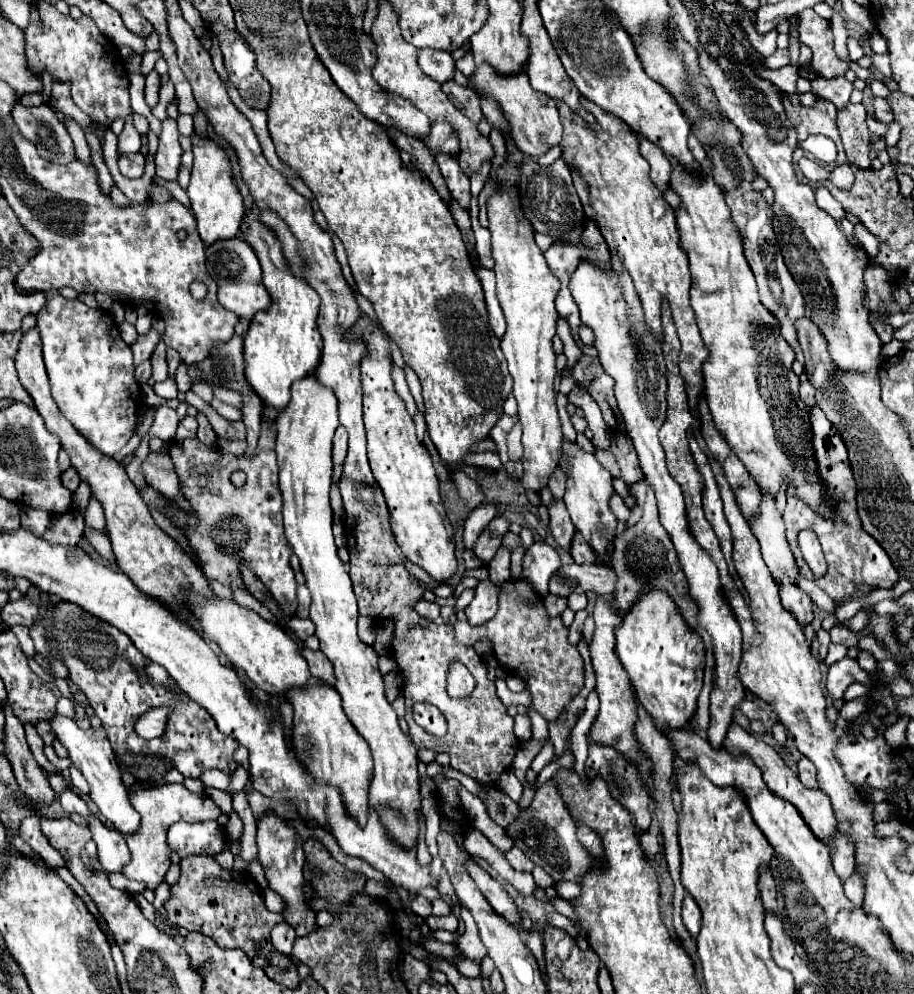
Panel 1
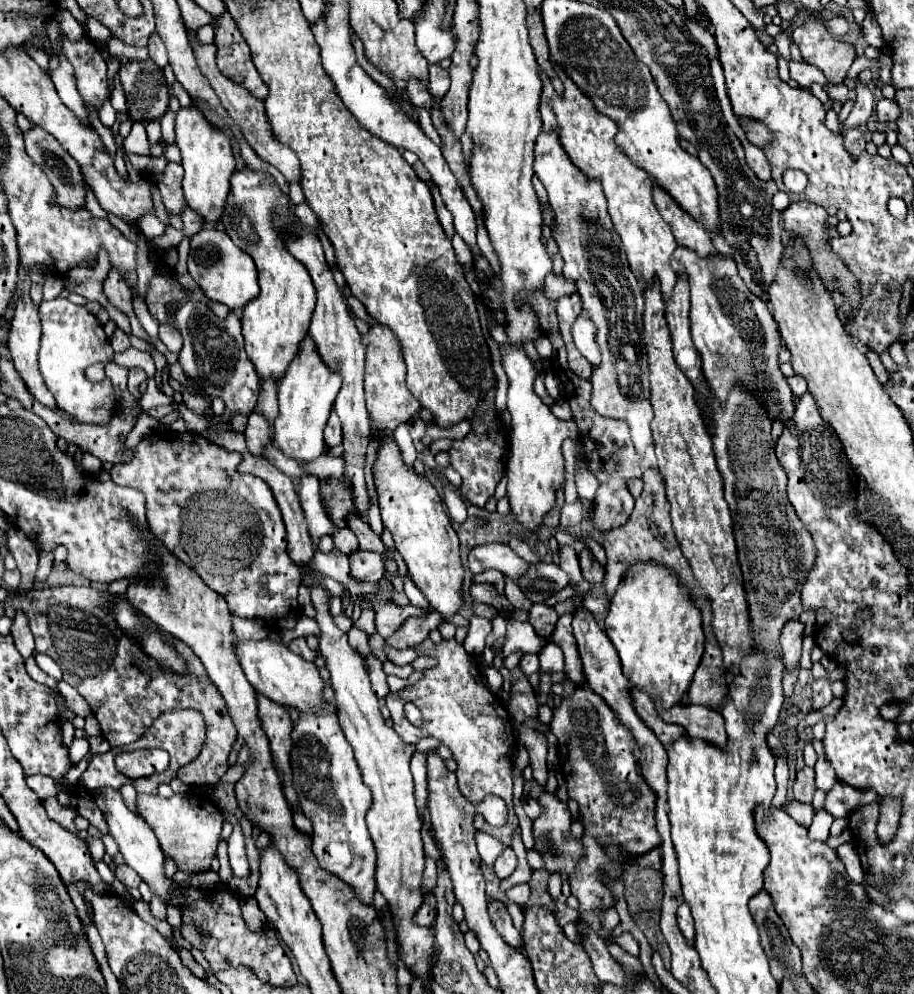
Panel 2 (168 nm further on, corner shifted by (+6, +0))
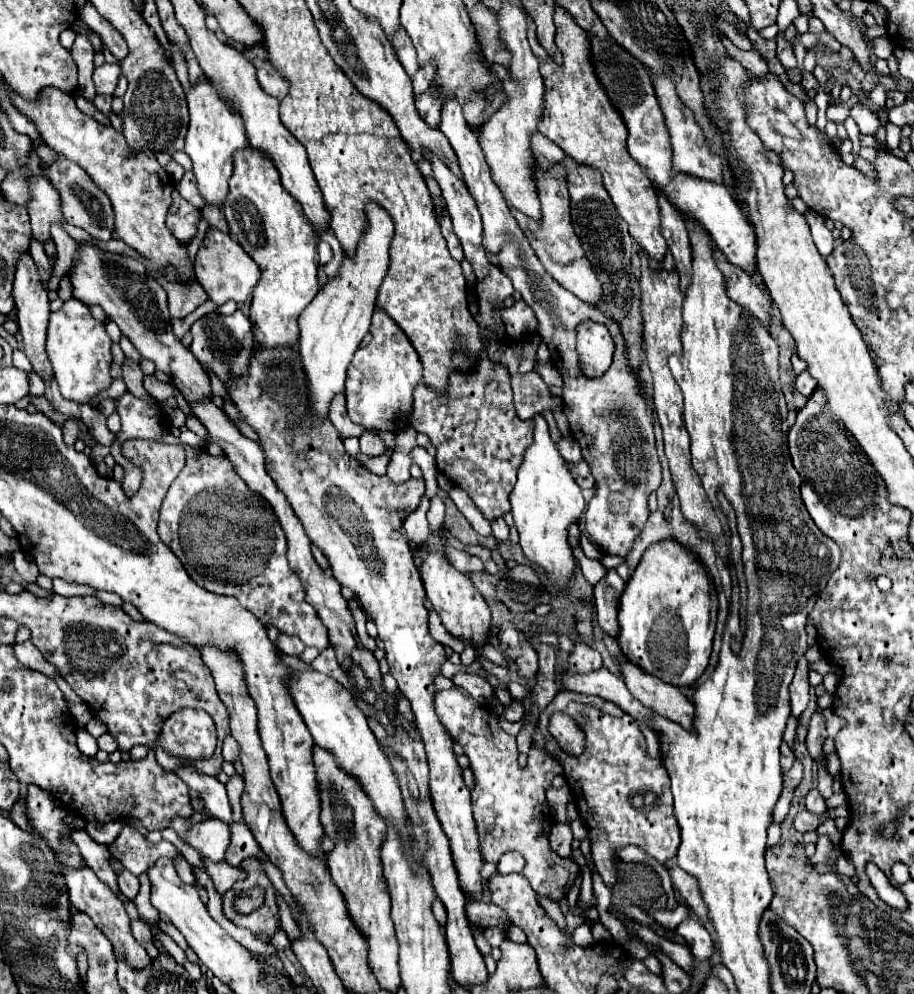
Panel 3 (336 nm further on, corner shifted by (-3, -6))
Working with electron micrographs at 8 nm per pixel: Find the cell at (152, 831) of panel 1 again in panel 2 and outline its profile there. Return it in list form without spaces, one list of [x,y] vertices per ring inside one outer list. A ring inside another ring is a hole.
[[[173,794],[171,798],[161,796],[139,796],[137,806],[145,822],[153,828],[167,858],[173,858],[183,872],[207,872],[213,858],[217,856],[217,844],[223,828],[223,816],[219,808],[197,794]]]

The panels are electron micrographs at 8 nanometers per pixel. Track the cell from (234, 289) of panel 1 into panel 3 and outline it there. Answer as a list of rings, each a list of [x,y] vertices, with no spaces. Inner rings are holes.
[[[210,228],[206,232],[204,244],[200,246],[196,260],[194,260],[194,274],[196,274],[196,280],[200,282],[200,286],[204,288],[204,292],[208,294],[208,298],[218,306],[228,300],[244,304],[250,298],[250,294],[260,278],[260,270],[258,270],[256,262],[242,250],[242,246],[238,242],[234,242],[228,234],[220,232],[216,228]]]

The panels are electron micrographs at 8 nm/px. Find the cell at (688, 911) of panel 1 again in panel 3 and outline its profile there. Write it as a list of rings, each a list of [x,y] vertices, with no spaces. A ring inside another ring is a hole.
[[[694,918],[682,920],[682,924],[676,928],[676,934],[680,934],[688,942],[690,952],[694,954],[696,960],[708,960],[712,956],[714,942],[708,930],[700,924],[700,920],[694,920]]]

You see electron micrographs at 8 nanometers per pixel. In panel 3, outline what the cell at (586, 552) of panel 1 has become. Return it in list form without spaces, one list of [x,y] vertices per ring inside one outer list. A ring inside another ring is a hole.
[[[608,570],[606,576],[594,584],[594,602],[596,602],[596,612],[598,612],[598,626],[610,634],[618,634],[618,604],[620,596],[624,592],[624,580],[616,574],[616,570]]]

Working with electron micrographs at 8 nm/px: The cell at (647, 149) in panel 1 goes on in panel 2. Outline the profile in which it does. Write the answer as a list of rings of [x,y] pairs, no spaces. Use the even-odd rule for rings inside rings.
[[[655,186],[653,198],[655,198],[655,206],[661,212],[663,220],[671,226],[673,236],[679,246],[685,246],[685,248],[697,252],[701,258],[717,256],[717,250],[713,248],[709,234],[701,228],[701,224],[697,224],[689,214],[685,214],[667,192],[663,192],[661,188]]]

